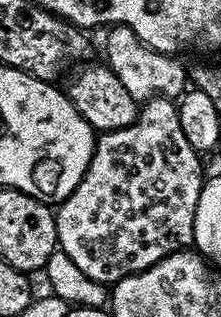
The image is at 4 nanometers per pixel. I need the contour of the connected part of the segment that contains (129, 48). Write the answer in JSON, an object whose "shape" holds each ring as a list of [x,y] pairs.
{"shape":[[[126,26],[110,27],[106,34],[106,65],[119,76],[123,88],[139,104],[154,97],[172,98],[175,100],[184,94],[189,82],[189,74],[187,68],[185,70],[184,66],[178,61],[178,57],[159,53],[149,46],[142,45],[139,38],[131,31],[131,28]]]}

